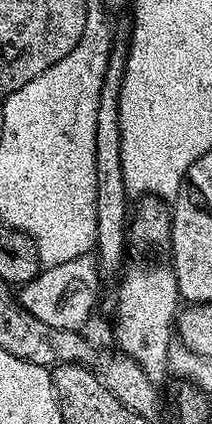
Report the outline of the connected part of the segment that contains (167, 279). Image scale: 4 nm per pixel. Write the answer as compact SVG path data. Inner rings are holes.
M139 263L124 277L119 287L119 304L115 307L114 346L122 354L137 361L137 365L141 365L141 369L156 385L162 384L162 379L169 375L167 354L173 342L173 328L180 310L177 277L170 266Z

